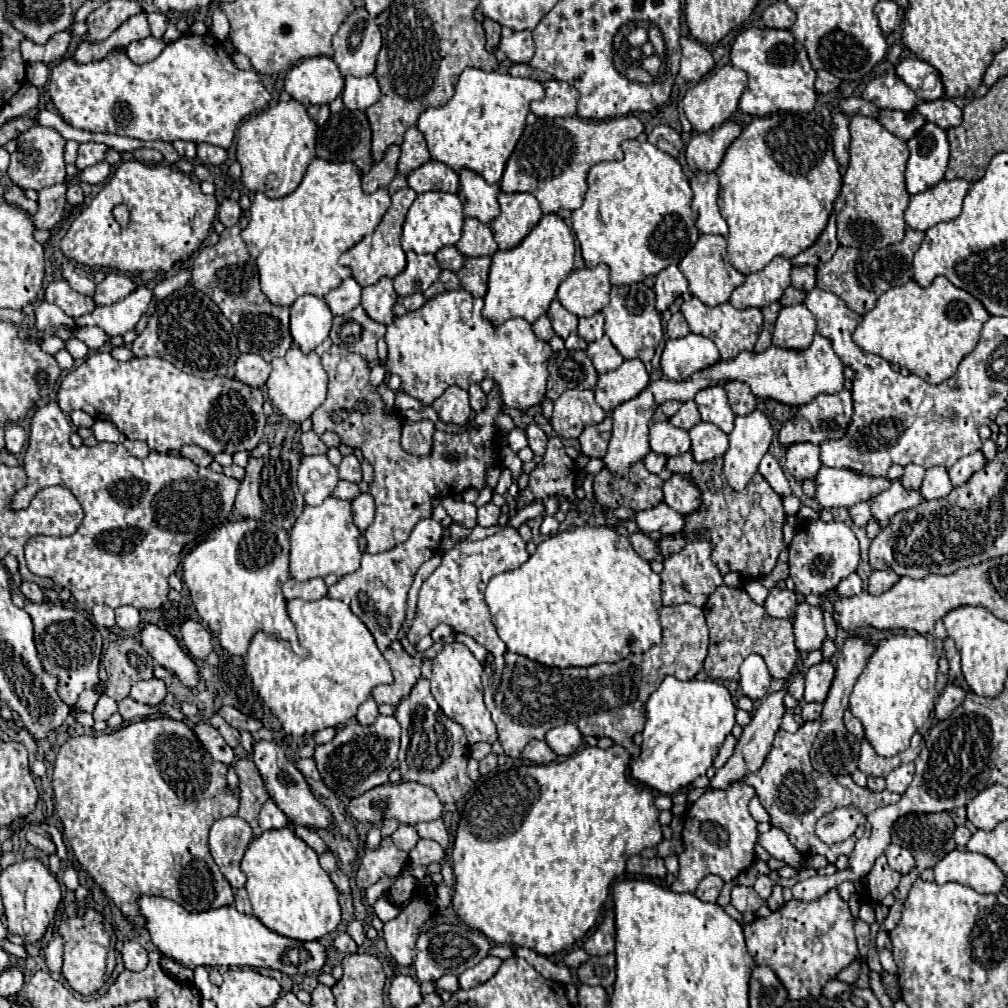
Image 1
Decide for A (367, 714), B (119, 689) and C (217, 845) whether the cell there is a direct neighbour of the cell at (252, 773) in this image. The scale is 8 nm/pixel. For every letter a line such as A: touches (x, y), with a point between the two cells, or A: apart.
A: apart
B: apart
C: touches (248, 823)

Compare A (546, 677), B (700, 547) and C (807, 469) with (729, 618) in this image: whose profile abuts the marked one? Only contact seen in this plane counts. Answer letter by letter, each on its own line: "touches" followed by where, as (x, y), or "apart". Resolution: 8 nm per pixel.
A: touches (708, 636)
B: touches (711, 594)
C: apart

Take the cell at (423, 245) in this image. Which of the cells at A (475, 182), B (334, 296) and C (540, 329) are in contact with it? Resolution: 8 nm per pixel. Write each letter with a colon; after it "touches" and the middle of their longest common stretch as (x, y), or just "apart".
A: touches (462, 205)
B: apart
C: apart

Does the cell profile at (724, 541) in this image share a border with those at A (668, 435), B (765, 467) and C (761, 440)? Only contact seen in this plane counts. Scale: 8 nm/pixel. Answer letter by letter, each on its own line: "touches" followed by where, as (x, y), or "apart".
A: touches (678, 455)
B: touches (769, 484)
C: touches (727, 481)

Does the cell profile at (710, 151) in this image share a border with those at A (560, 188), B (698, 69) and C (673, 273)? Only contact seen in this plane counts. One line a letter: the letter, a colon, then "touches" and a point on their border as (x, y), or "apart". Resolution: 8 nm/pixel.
A: apart
B: apart
C: apart

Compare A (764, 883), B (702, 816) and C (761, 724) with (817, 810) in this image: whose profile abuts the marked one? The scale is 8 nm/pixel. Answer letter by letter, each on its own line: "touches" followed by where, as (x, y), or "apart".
A: apart
B: touches (751, 786)
C: touches (764, 758)

